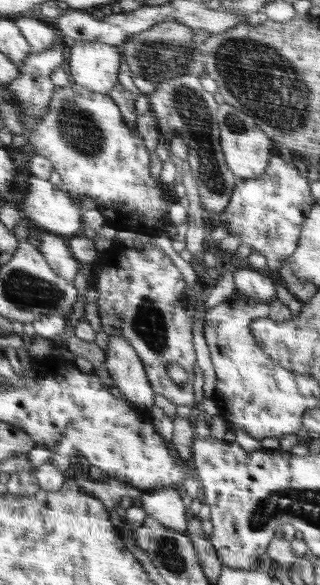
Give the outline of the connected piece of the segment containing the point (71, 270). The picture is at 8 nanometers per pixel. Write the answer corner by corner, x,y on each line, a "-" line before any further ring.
42,230
38,235
40,246
38,250
45,257
55,275
63,277
65,281
73,283
75,275
79,272
81,263
71,253
66,243
66,237

